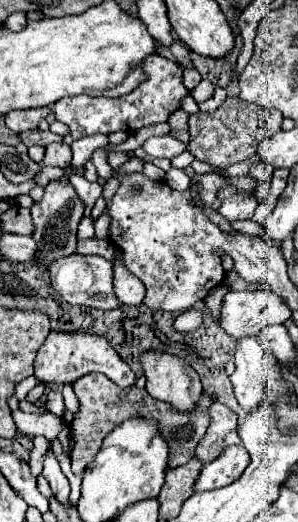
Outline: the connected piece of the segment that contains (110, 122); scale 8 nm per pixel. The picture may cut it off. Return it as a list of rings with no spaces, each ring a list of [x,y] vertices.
[[[150,56],[144,64],[146,80],[134,88],[130,94],[120,98],[94,98],[94,96],[66,96],[54,104],[56,120],[64,122],[74,140],[102,132],[112,134],[118,130],[136,132],[142,126],[152,126],[158,122],[168,122],[170,114],[180,108],[180,100],[188,94],[182,84],[182,66],[176,60],[168,60],[164,56]]]

